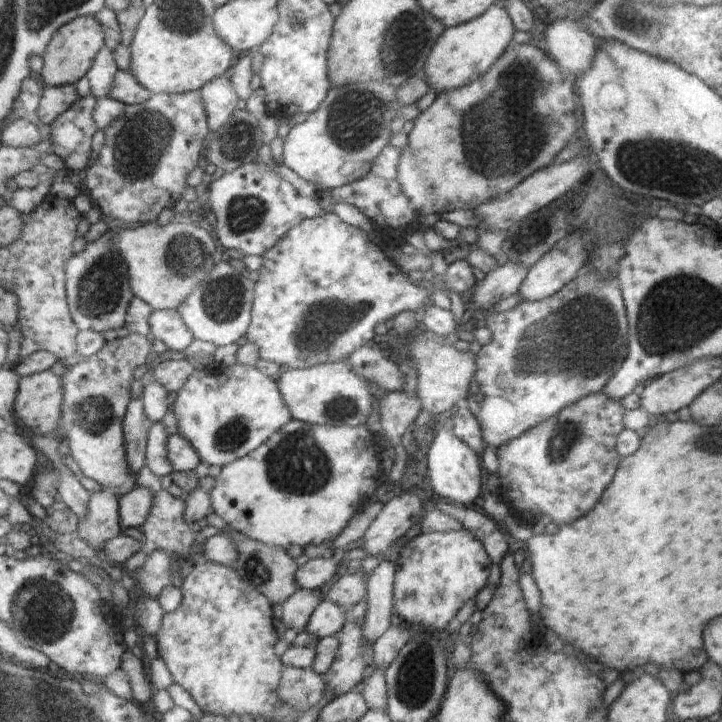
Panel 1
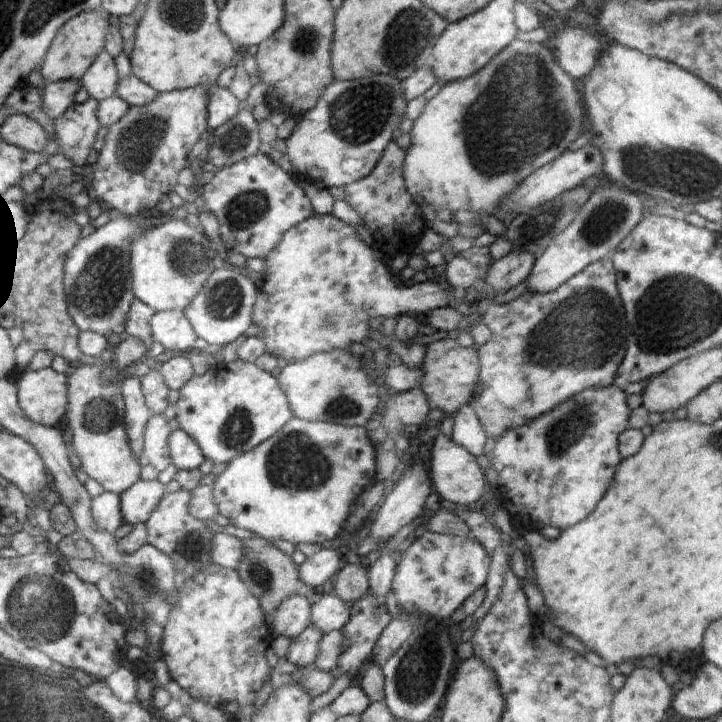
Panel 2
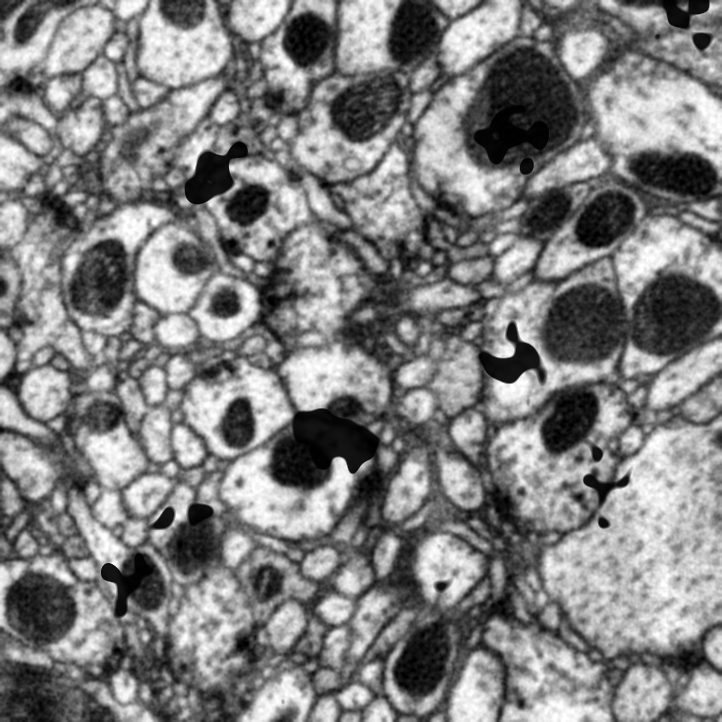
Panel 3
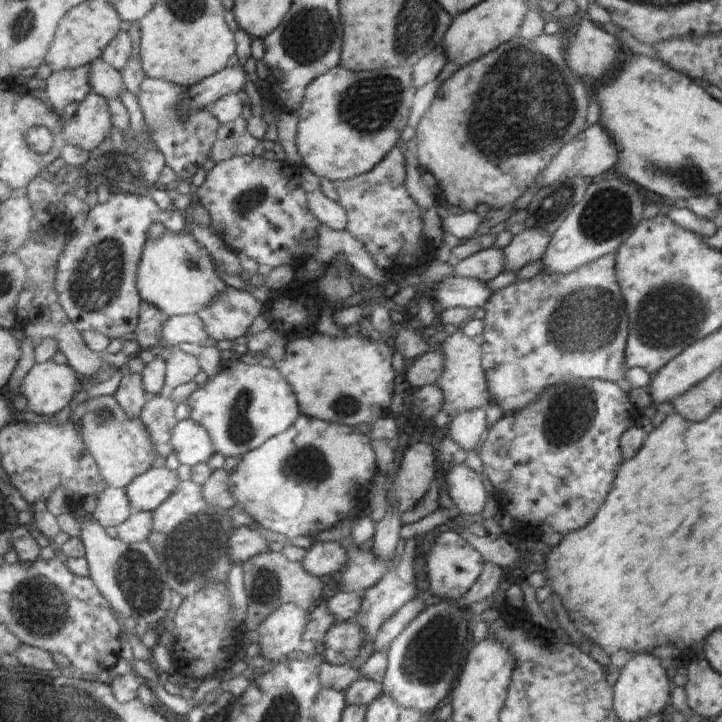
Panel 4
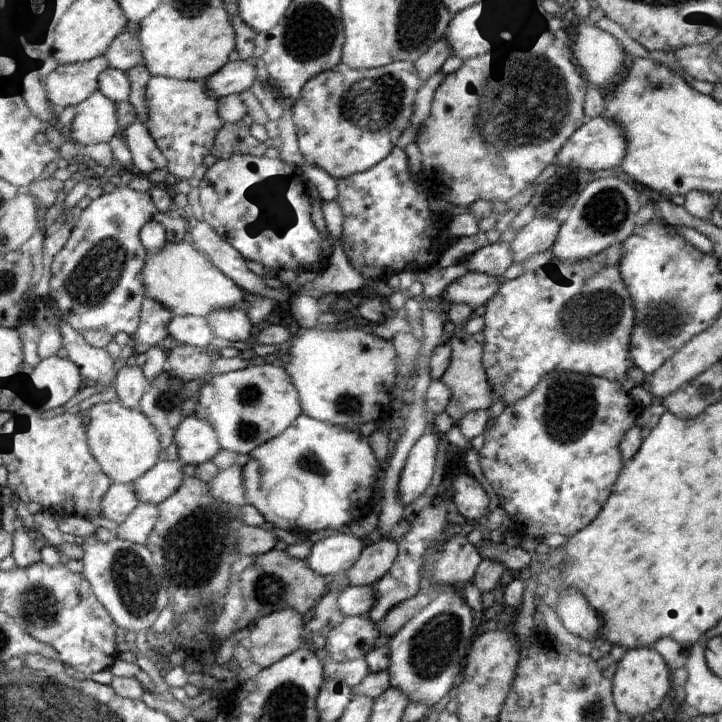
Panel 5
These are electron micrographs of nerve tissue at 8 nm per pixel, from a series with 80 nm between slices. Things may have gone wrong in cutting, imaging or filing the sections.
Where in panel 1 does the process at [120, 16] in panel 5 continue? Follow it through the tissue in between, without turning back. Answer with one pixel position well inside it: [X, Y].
[72, 52]

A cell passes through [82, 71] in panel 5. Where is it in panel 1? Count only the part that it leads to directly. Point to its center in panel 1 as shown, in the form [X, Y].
[56, 100]

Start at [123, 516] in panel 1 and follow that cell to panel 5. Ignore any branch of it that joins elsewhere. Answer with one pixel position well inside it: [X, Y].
[156, 487]

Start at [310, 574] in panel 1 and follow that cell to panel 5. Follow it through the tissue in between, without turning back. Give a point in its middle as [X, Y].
[331, 554]

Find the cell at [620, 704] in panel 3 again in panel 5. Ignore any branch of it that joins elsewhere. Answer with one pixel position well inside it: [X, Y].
[642, 681]

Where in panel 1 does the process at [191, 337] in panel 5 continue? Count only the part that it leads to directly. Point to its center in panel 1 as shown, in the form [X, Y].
[167, 326]

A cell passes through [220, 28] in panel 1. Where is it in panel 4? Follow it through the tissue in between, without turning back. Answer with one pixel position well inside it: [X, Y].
[260, 9]

